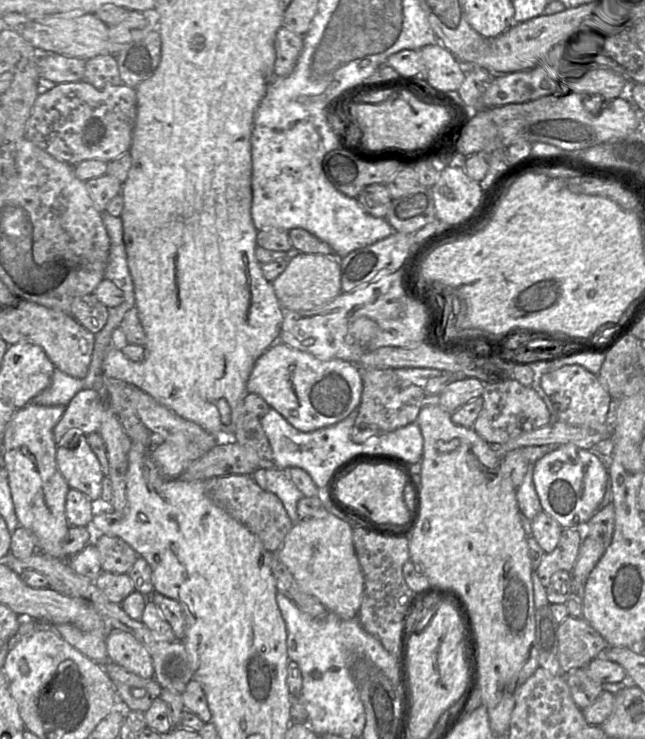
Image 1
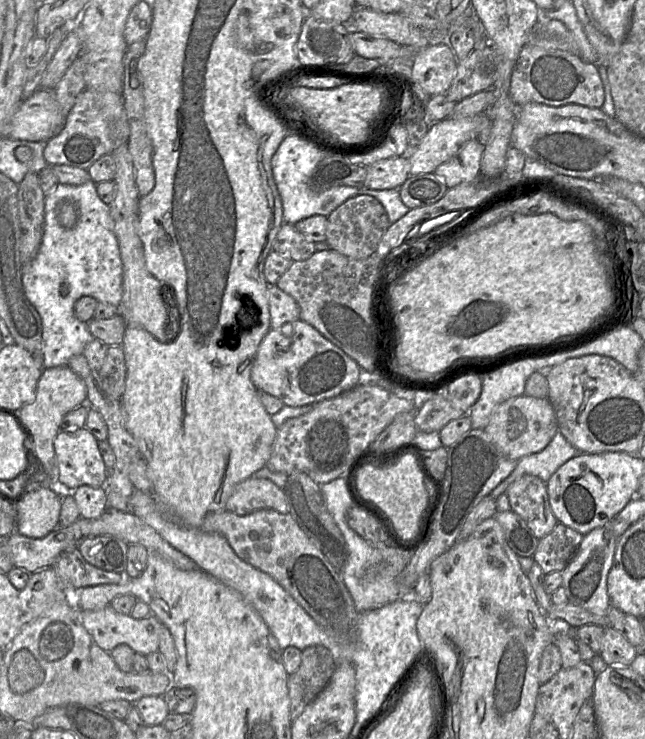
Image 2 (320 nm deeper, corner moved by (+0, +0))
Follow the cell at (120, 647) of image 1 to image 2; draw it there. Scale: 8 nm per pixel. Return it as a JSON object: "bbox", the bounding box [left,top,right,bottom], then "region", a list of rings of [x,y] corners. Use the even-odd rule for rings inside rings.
{"bbox":[80,605,163,656],"region":[[[108,605],[98,610],[80,610],[80,620],[95,643],[106,652],[110,653],[121,644],[128,645],[135,653],[144,656],[159,651],[160,629],[163,625],[153,614],[142,619],[134,619],[130,615],[117,612]]]}

